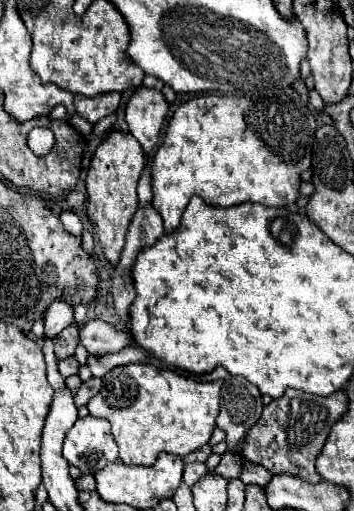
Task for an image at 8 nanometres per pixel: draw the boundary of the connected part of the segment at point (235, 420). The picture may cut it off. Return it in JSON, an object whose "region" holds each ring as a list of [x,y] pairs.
{"region":[[[216,368],[210,374],[192,376],[198,380],[224,380],[222,402],[216,426],[226,432],[228,450],[234,450],[240,438],[258,422],[262,414],[262,394],[254,384],[242,380],[240,376],[230,376],[226,368]]]}

